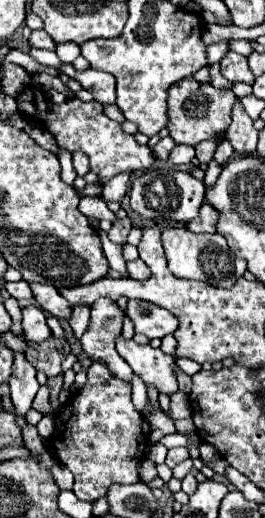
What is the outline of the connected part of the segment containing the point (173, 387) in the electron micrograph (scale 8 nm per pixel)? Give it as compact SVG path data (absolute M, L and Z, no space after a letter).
M121 334L115 338L115 346L121 358L133 368L135 374L143 378L145 384L157 386L157 390L165 392L167 396L179 390L177 376L173 372L173 364L175 364L173 356L157 348L151 348L149 344L137 344L133 342L133 338L125 340Z

